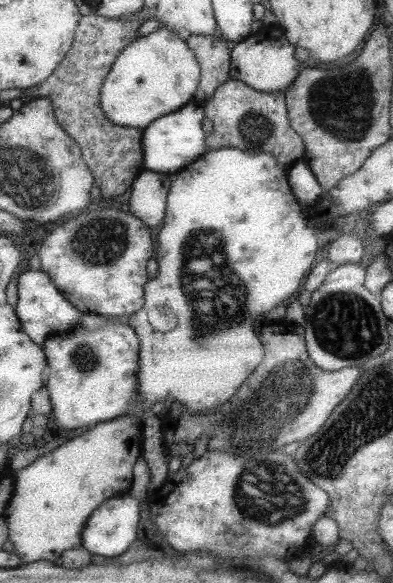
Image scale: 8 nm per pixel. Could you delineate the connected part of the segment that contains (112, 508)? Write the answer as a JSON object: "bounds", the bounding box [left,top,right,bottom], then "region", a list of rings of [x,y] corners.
{"bounds":[80,494,139,557],"region":[[[123,494],[119,498],[109,498],[107,502],[101,503],[93,509],[88,516],[87,522],[81,531],[80,537],[83,547],[89,554],[99,554],[99,556],[117,557],[129,548],[129,544],[135,540],[135,530],[139,526],[139,500],[129,494]]]}

